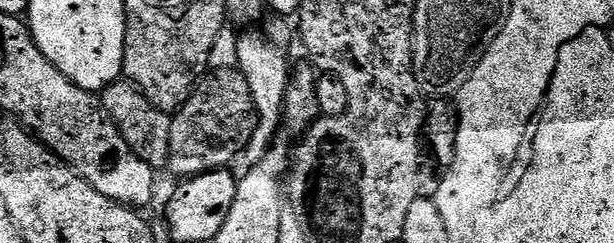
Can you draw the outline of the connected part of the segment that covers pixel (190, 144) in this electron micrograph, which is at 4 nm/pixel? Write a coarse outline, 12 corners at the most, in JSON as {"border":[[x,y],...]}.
{"border":[[243,74],[197,85],[168,124],[184,180],[231,167],[253,145]]}

